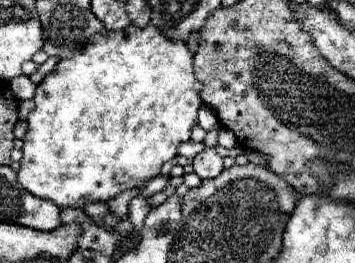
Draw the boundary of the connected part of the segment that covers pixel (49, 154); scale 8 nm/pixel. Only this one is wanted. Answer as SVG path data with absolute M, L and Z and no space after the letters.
M128 25L126 29L120 31L108 31L108 33L96 33L88 39L88 45L76 53L72 59L60 59L56 69L44 77L44 81L38 85L36 95L34 95L34 111L28 115L28 131L24 137L24 147L22 147L22 161L20 161L20 171L18 171L18 181L24 189L34 193L36 197L44 197L54 201L58 207L82 207L84 203L94 203L94 201L108 201L120 191L132 189L142 185L146 179L156 177L160 173L160 167L170 161L176 155L176 147L182 141L190 139L192 127L198 123L198 109L202 105L200 101L200 81L196 81L194 75L194 53L184 45L184 41L168 41L160 29L154 25L148 25L144 29L138 29L136 25Z

